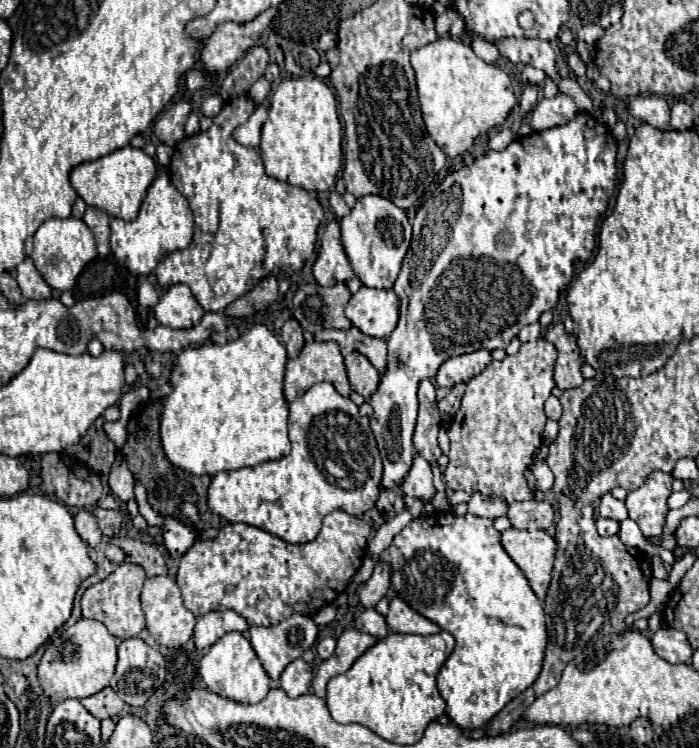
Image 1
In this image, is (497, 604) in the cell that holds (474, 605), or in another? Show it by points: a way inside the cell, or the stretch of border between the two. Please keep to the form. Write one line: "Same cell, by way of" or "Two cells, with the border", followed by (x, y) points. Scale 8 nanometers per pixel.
Same cell, by way of (486, 609)

